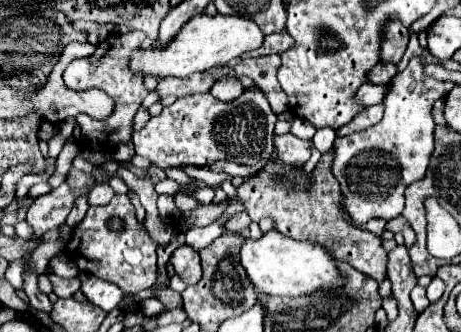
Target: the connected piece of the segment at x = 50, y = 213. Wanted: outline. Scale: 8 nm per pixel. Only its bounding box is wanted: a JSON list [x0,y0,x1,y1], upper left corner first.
[27,183,87,241]

